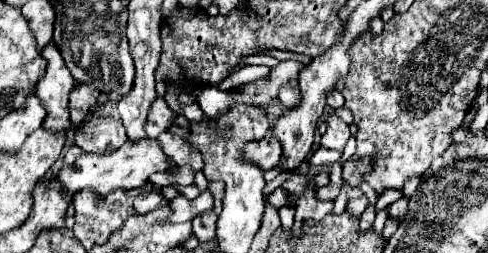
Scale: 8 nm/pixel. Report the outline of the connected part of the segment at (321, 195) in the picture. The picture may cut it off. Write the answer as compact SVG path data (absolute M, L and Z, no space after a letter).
M330 173L330 183L325 187L316 189L316 197L318 200L334 201L338 196L341 186L343 184L342 173Z

